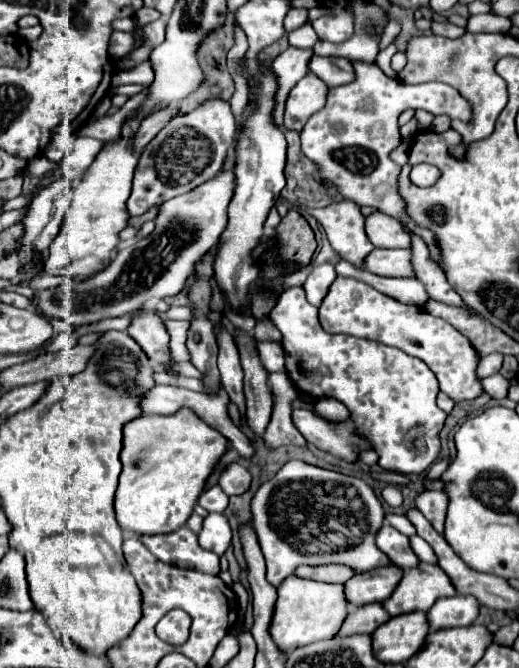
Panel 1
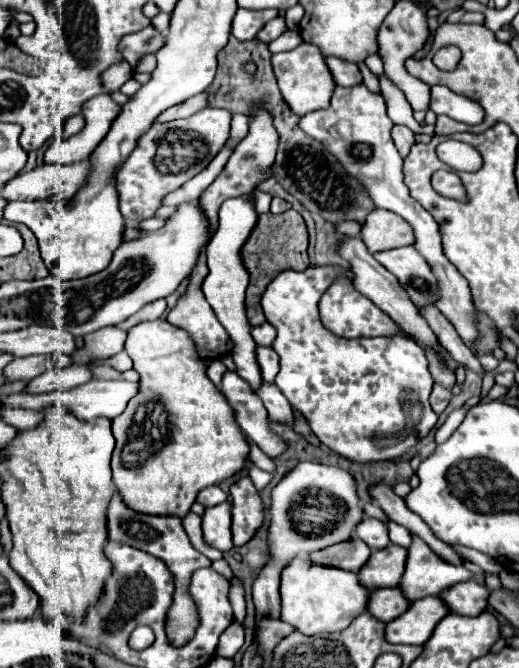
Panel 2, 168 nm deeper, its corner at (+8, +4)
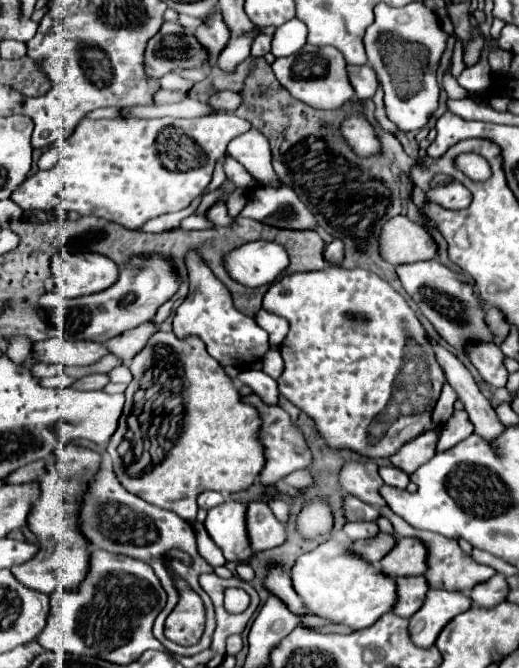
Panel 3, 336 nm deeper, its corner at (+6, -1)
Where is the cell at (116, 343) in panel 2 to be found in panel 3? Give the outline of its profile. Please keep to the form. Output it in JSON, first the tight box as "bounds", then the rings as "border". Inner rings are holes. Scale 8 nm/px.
{"bounds":[106,323,158,363],"border":[[[142,323],[134,329],[128,329],[126,333],[106,341],[106,349],[110,349],[110,353],[126,363],[130,363],[130,359],[146,345],[146,341],[150,339],[150,335],[156,331],[158,327],[152,323]]]}

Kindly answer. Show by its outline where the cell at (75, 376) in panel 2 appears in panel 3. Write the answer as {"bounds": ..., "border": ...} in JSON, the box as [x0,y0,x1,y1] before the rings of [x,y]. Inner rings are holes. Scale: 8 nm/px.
{"bounds":[74,373,110,391],"border":[[[92,373],[92,375],[86,375],[86,377],[82,377],[82,379],[78,379],[78,381],[74,381],[74,389],[78,389],[78,391],[90,391],[90,389],[104,389],[104,385],[108,383],[110,379],[108,379],[108,375],[104,375],[104,373]]]}

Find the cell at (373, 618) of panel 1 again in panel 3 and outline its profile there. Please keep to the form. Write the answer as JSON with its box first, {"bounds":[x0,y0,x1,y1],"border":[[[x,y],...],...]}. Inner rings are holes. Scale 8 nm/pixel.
{"bounds":[394,575,428,617],"border":[[[422,575],[418,577],[398,577],[398,601],[394,603],[394,613],[398,617],[412,617],[424,603],[428,585]]]}

